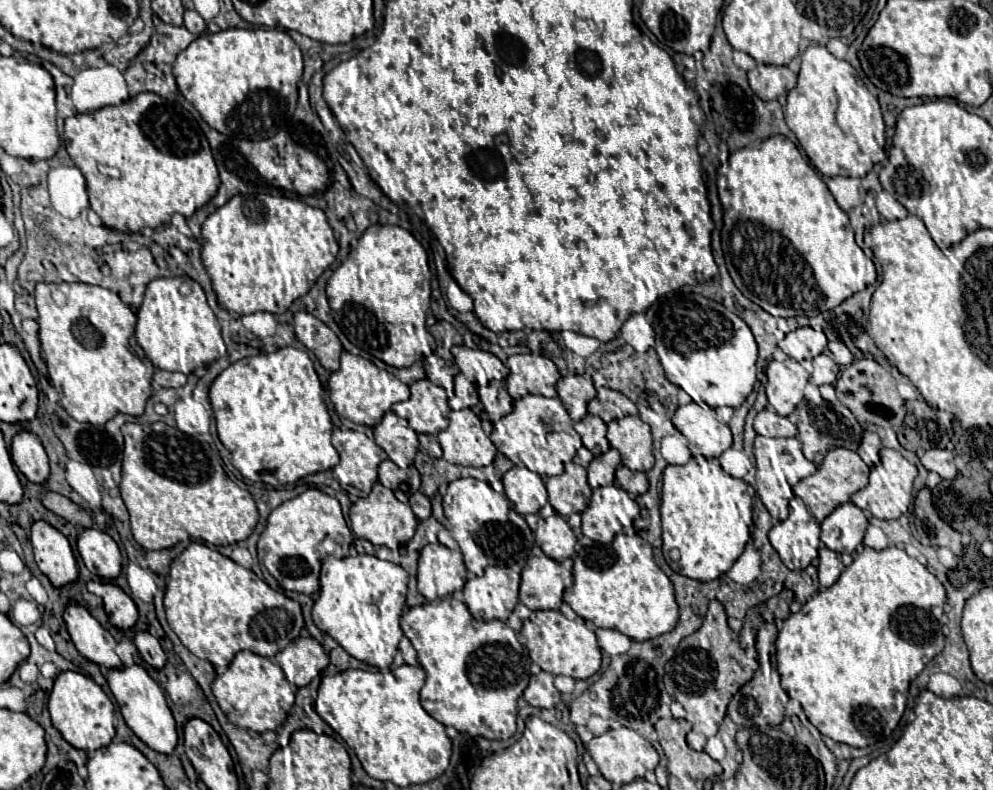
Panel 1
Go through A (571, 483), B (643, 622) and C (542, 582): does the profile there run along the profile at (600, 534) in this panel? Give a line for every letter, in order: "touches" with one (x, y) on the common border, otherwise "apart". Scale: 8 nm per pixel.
A: touches (587, 503)
B: touches (615, 535)
C: apart

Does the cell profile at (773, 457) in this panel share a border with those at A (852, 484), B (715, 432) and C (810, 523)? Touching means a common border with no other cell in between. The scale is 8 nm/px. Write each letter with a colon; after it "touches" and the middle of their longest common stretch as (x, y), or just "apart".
A: touches (801, 479)
B: apart
C: touches (788, 511)

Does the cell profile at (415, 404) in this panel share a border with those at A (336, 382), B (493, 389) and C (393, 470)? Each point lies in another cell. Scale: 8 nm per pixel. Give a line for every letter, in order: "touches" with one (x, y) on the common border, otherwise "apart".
A: touches (402, 401)
B: apart
C: apart

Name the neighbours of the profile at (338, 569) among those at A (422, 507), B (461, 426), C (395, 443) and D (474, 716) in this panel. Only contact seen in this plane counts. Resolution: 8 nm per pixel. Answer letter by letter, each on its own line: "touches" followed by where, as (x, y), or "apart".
A: apart
B: apart
C: apart
D: touches (399, 622)

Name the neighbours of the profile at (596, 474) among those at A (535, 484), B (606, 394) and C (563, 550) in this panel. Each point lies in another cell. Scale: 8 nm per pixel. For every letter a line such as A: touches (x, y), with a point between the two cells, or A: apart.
A: apart
B: apart
C: apart

